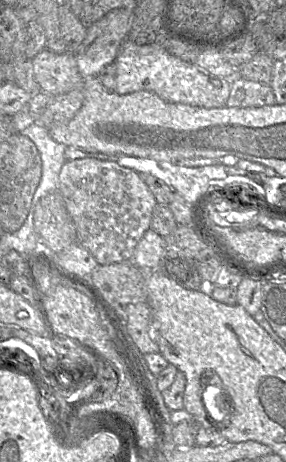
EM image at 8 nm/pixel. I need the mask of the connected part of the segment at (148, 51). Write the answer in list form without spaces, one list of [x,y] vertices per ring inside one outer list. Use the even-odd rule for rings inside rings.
[[[127,38],[121,45],[115,60],[116,85],[114,92],[127,95],[137,91],[150,91],[161,99],[203,108],[226,106],[231,90],[231,80],[214,76],[194,63],[170,54],[160,41],[139,45]]]

